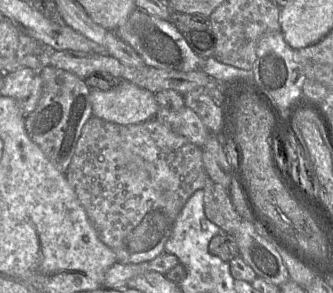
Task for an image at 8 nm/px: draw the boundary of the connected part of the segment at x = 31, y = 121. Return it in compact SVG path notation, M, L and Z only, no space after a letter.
M52 66L39 70L42 94L35 110L25 118L29 138L39 146L49 161L66 174L86 122L93 116L91 88L75 74Z

